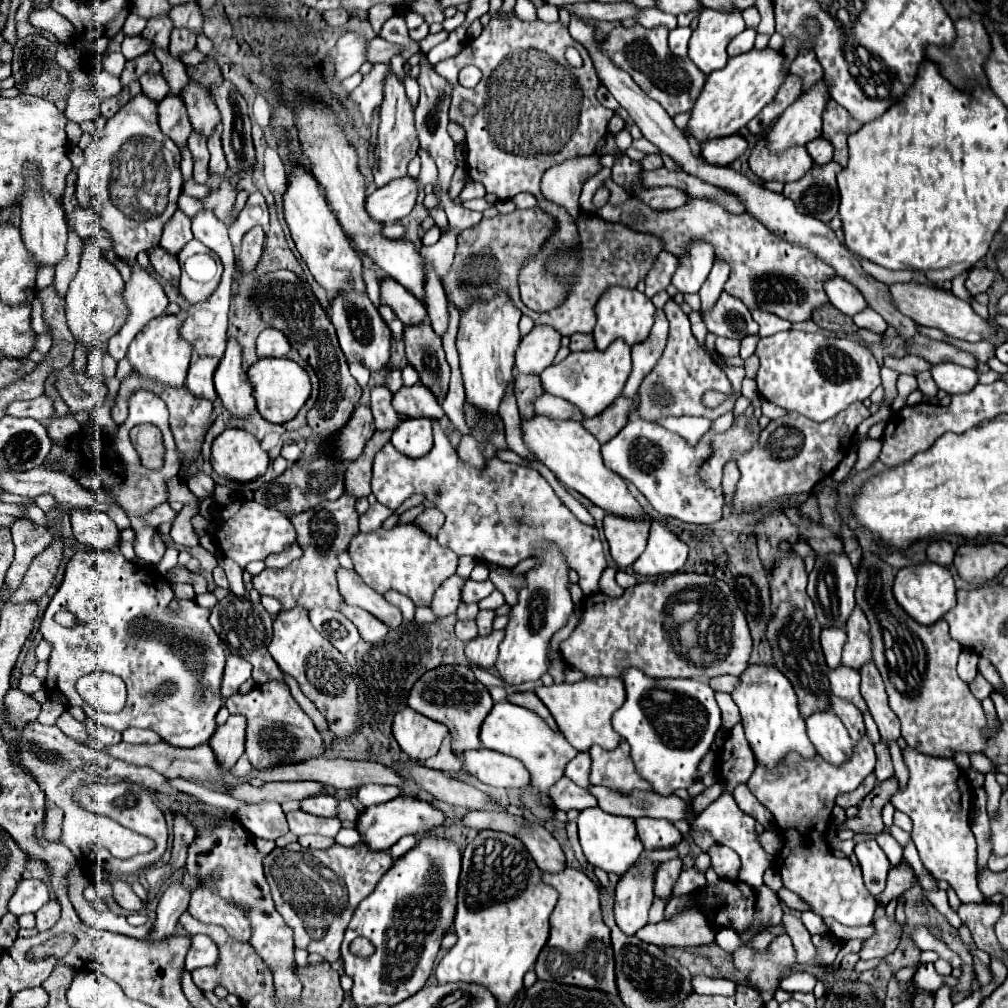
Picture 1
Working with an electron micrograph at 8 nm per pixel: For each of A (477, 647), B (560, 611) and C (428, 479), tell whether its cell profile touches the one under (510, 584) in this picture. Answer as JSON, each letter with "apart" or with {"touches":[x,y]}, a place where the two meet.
{"A":"apart","B":{"touches":[520,590]},"C":{"touches":[505,566]}}

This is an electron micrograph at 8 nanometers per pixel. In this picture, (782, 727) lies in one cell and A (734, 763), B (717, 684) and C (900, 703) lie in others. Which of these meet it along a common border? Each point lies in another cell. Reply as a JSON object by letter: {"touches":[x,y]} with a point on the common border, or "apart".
{"A":{"touches":[749,743]},"B":{"touches":[735,685]},"C":"apart"}

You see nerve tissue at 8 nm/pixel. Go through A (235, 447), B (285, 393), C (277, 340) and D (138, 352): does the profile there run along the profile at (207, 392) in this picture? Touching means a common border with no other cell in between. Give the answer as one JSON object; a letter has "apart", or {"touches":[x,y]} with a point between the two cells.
{"A":"apart","B":"apart","C":"apart","D":{"touches":[187,371]}}

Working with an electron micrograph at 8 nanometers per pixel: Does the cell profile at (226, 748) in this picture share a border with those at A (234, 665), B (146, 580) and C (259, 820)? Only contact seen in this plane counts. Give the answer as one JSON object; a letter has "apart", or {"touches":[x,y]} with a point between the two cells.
{"A":"apart","B":{"touches":[212,734]},"C":"apart"}

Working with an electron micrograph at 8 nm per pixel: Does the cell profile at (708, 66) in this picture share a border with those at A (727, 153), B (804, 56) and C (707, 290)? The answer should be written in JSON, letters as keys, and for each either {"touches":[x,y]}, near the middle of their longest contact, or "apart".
{"A":"apart","B":"apart","C":"apart"}

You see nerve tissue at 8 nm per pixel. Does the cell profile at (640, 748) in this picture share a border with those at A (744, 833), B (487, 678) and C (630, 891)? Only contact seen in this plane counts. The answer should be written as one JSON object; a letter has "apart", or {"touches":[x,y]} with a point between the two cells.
{"A":"apart","B":"apart","C":"apart"}

